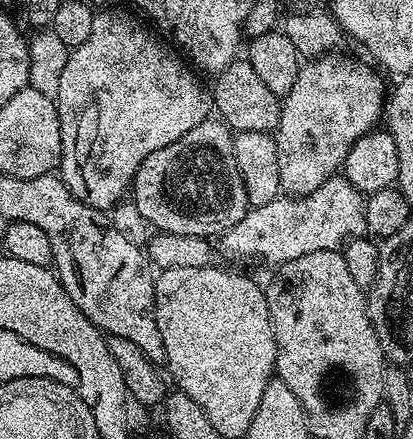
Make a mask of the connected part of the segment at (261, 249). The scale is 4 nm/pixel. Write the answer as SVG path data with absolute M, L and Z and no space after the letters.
M337 174L331 176L326 182L322 182L322 186L318 186L318 190L314 190L305 196L295 198L277 198L274 202L266 202L266 206L258 206L257 208L249 207L247 214L242 218L242 222L238 222L235 226L230 226L230 230L226 230L218 238L218 248L221 253L224 252L228 256L237 256L240 260L273 260L276 266L284 264L287 260L297 260L302 258L302 254L314 254L314 250L330 250L331 248L339 249L353 238L360 238L368 232L366 226L366 218L364 217L364 201L365 193L359 192L350 181L344 179L343 175Z

